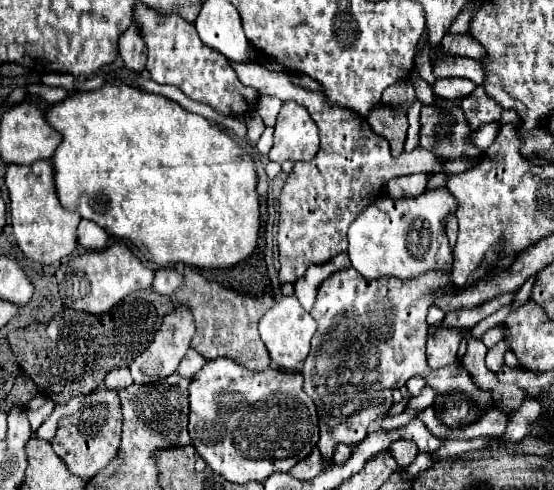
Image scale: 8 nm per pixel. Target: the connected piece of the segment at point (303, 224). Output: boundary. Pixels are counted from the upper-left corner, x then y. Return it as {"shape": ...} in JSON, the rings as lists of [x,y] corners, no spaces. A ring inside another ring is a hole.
{"shape":[[[232,62],[242,84],[256,88],[260,94],[276,96],[280,100],[294,100],[308,108],[312,120],[318,126],[320,150],[310,162],[296,162],[294,170],[280,192],[280,224],[278,224],[278,254],[280,254],[280,282],[296,282],[302,278],[310,264],[324,264],[340,252],[348,250],[348,226],[358,214],[378,198],[382,186],[396,178],[414,172],[440,172],[458,174],[476,165],[479,158],[458,158],[452,162],[440,163],[428,150],[412,150],[394,158],[386,138],[378,138],[370,130],[370,124],[360,114],[330,106],[322,92],[310,92],[302,86],[292,84],[286,72],[266,70],[262,64]]]}

